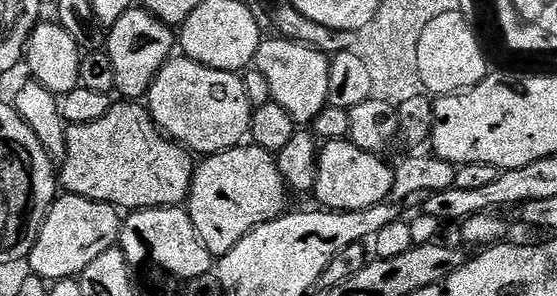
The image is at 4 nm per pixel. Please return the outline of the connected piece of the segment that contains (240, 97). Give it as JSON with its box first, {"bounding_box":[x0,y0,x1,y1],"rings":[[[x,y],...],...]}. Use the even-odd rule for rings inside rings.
{"bounding_box":[147,55,255,155],"rings":[[[177,55],[153,80],[147,94],[147,108],[164,136],[194,154],[208,155],[233,149],[249,137],[255,107],[247,99],[244,80],[238,74],[215,71]]]}

